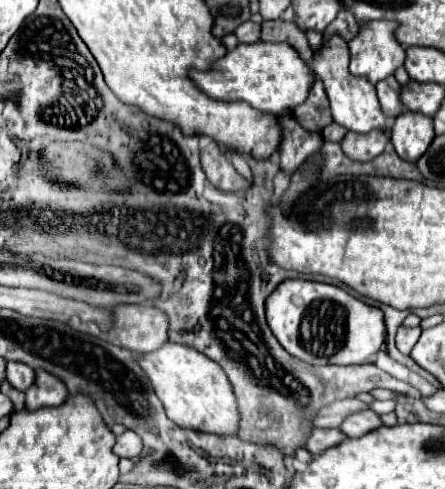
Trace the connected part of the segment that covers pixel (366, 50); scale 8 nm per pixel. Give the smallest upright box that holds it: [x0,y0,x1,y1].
[349,21,405,85]

